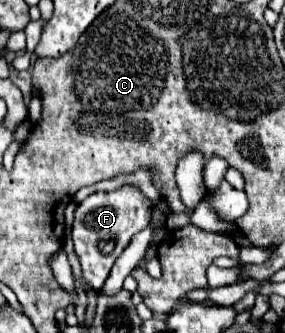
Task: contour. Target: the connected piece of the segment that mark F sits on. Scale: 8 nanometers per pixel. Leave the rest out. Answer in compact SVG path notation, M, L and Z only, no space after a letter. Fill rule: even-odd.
M122 187L122 191L112 191L98 195L90 195L88 201L82 201L76 209L76 221L72 227L72 241L74 241L74 251L80 257L80 267L82 267L82 277L86 283L94 289L100 291L116 257L128 247L128 241L142 229L150 225L152 217L152 203L144 197L144 193L136 187Z

